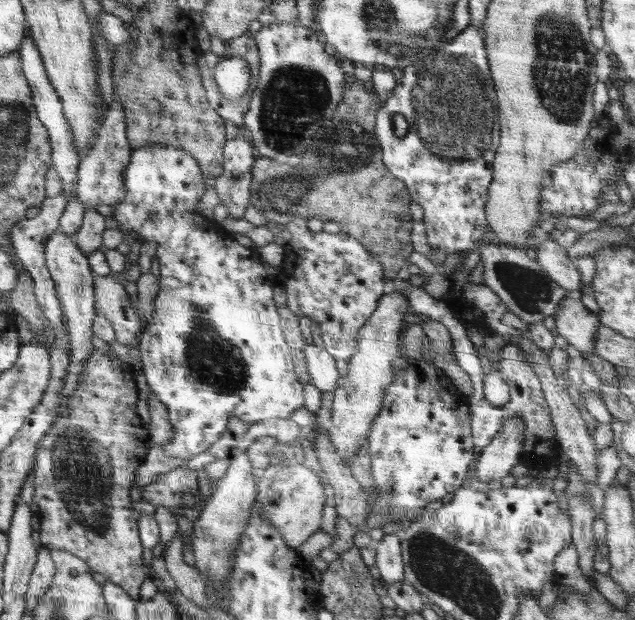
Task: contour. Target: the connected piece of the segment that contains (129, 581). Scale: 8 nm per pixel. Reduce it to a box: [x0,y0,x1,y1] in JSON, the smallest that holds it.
[36,346,151,602]

